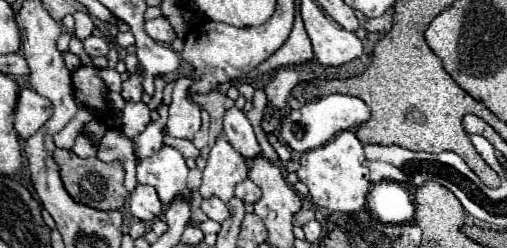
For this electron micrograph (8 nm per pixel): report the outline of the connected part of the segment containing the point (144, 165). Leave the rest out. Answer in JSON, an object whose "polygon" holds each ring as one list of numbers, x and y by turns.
{"polygon":[[164,144,160,152,152,154,150,158,144,158,136,166,136,172,140,184,150,184,156,188,158,198,164,206,170,206,186,192,188,166,184,164,182,154,172,146]]}

